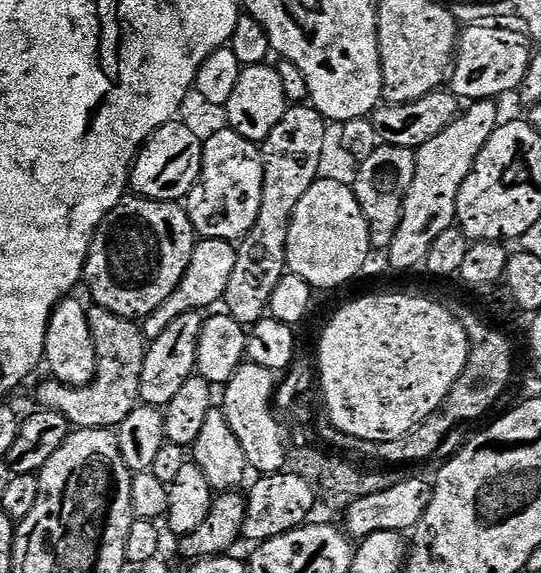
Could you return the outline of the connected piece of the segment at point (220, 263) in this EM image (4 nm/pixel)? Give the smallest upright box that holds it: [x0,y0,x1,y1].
[143,239,236,341]

